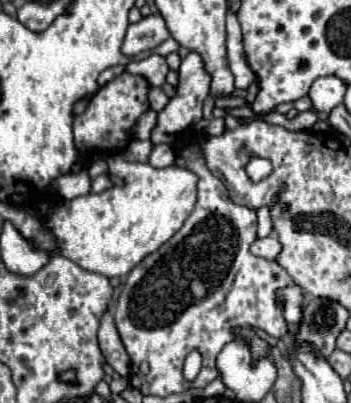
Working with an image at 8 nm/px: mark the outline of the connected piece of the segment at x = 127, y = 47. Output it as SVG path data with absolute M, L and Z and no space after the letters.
M162 16L142 18L140 22L128 26L128 32L122 44L122 54L124 56L142 56L154 50L158 44L162 44L168 36L170 32Z

